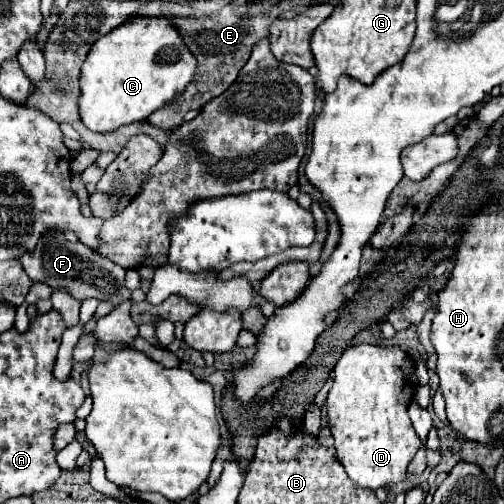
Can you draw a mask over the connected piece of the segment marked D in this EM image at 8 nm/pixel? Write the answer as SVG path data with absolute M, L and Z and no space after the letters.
M350 346L332 370L334 384L328 392L328 418L336 442L336 456L348 478L362 488L376 490L404 478L422 440L408 418L408 404L418 380L408 368L408 354L398 346Z

